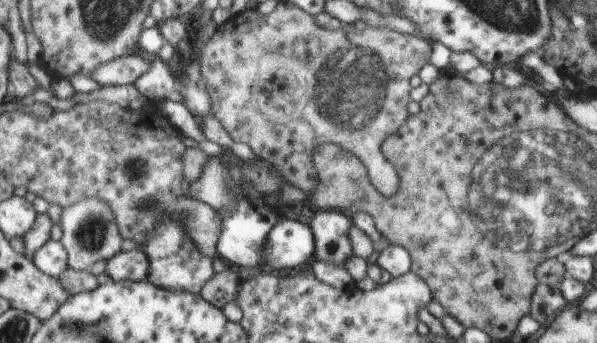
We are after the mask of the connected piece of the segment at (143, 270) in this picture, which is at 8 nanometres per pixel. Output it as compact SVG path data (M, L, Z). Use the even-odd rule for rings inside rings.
M140 246L125 252L117 252L106 260L105 272L113 281L140 281L147 276L147 256Z

